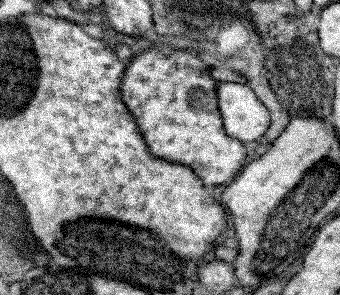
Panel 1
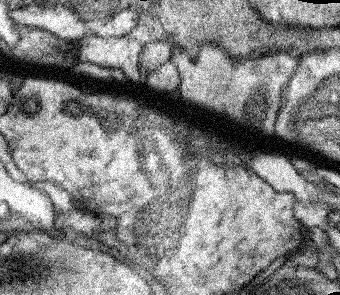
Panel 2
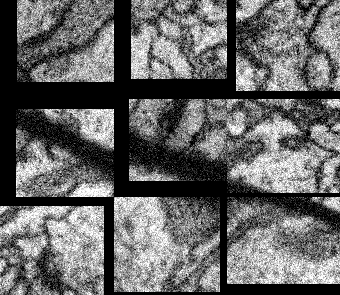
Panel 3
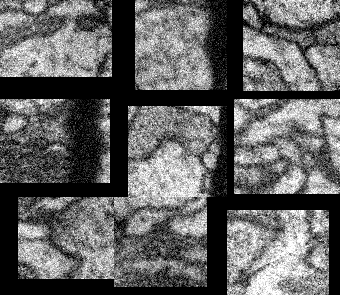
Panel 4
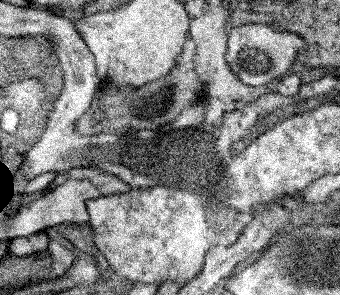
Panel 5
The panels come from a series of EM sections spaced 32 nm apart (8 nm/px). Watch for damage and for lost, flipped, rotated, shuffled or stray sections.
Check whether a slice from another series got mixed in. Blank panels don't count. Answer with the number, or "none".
1

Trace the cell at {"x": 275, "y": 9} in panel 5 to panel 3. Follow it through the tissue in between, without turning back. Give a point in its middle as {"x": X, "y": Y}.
{"x": 281, "y": 33}

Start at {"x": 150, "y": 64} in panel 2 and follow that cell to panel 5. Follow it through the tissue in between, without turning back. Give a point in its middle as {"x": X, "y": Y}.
{"x": 196, "y": 6}

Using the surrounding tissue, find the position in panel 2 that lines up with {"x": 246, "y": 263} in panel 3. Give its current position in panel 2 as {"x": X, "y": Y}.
{"x": 111, "y": 284}

